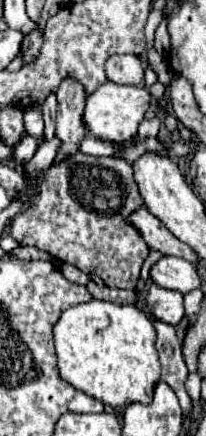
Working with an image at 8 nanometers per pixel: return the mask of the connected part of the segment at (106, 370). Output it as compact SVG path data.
M91 300L65 310L53 328L61 378L77 390L109 404L125 408L133 402L151 404L161 364L155 348L155 326L135 306Z

